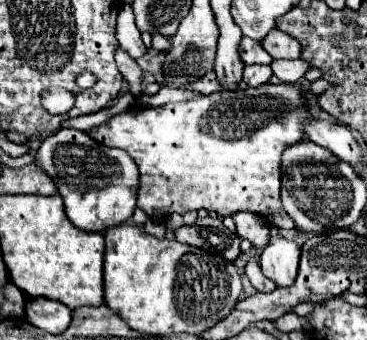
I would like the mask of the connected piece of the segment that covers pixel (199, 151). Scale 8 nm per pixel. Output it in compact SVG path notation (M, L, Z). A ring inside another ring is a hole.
M264 83L258 87L216 91L184 103L130 109L112 117L104 125L90 129L90 137L106 147L124 149L138 169L142 169L138 207L144 209L150 219L160 219L168 213L198 211L204 207L222 217L250 211L258 213L278 229L296 229L280 203L280 157L288 145L306 139L302 125L310 119L314 119L314 115L306 103L306 93L298 85Z

